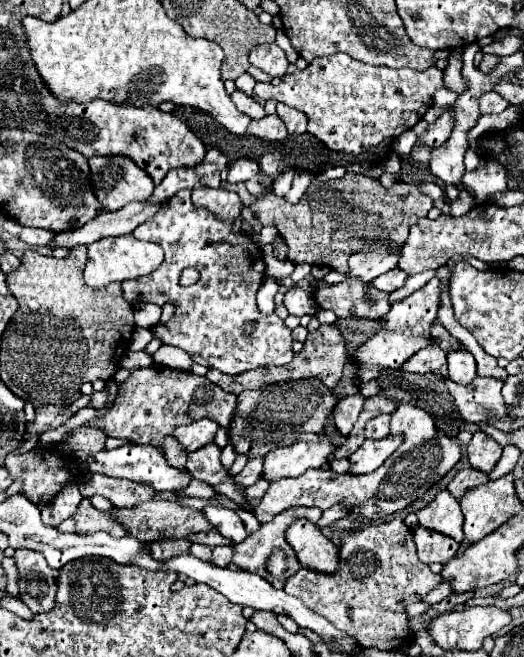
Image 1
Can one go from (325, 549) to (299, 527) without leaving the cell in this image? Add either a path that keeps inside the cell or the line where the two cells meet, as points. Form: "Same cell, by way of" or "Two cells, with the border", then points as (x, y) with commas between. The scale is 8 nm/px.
Same cell, by way of (300, 533)

